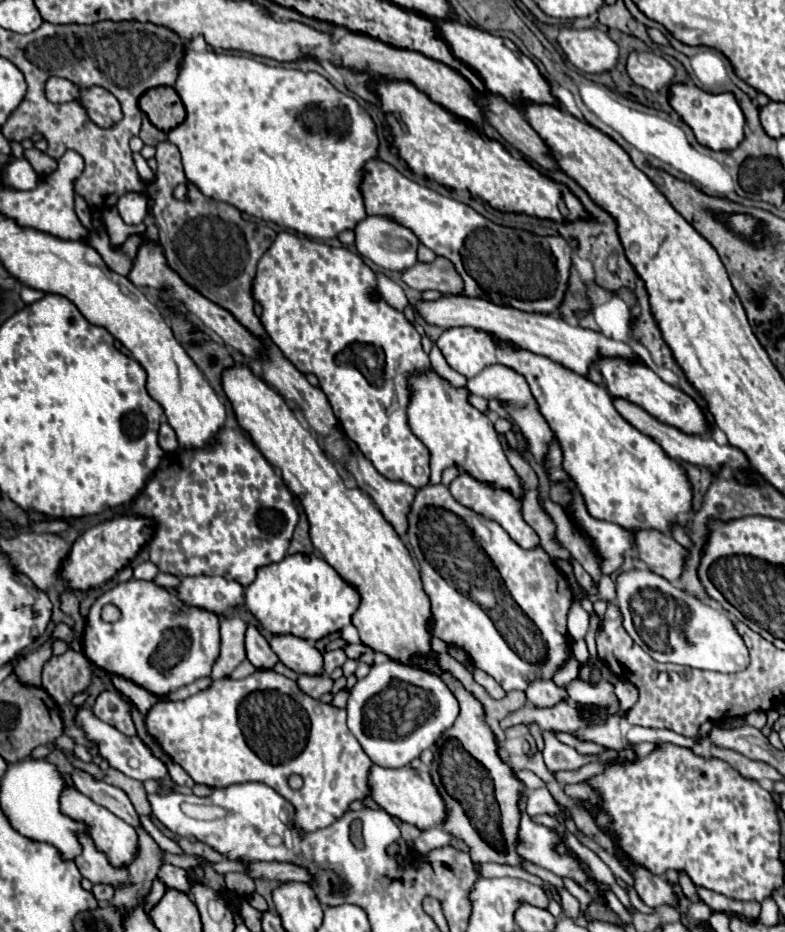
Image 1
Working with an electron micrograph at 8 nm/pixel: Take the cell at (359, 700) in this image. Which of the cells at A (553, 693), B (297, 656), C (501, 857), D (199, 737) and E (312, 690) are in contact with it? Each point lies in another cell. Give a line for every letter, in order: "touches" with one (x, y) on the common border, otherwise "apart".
A: apart
B: apart
C: touches (455, 699)
D: touches (355, 738)
E: apart

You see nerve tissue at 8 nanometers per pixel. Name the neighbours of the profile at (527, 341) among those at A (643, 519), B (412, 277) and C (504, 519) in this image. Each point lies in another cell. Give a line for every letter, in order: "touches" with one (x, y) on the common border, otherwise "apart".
A: touches (542, 355)
B: touches (450, 295)
C: apart

